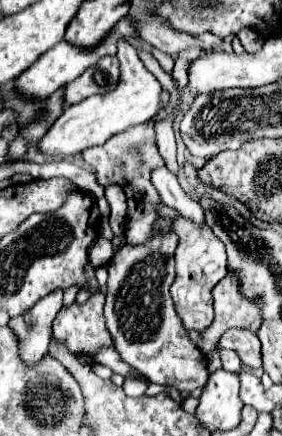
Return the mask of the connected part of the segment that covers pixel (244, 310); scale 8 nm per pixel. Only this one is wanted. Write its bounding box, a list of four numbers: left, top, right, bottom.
[200,273,263,354]

